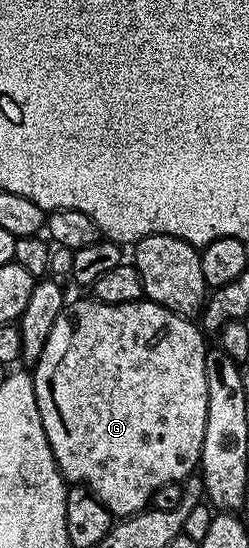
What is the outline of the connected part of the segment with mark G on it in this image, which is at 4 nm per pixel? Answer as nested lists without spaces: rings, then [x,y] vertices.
[[[140,299],[121,303],[120,305],[104,305],[90,303],[83,305],[72,317],[60,315],[53,323],[45,340],[44,349],[38,361],[33,365],[33,380],[35,383],[35,398],[41,415],[41,423],[45,427],[45,435],[49,439],[49,447],[55,456],[55,465],[63,474],[67,483],[78,483],[90,489],[91,494],[109,510],[116,518],[122,519],[133,513],[142,513],[152,504],[156,489],[166,485],[175,485],[187,480],[196,472],[200,464],[203,436],[206,429],[207,387],[205,371],[205,355],[208,342],[203,342],[204,330],[198,324],[186,321],[174,308],[158,305],[155,301]]]

